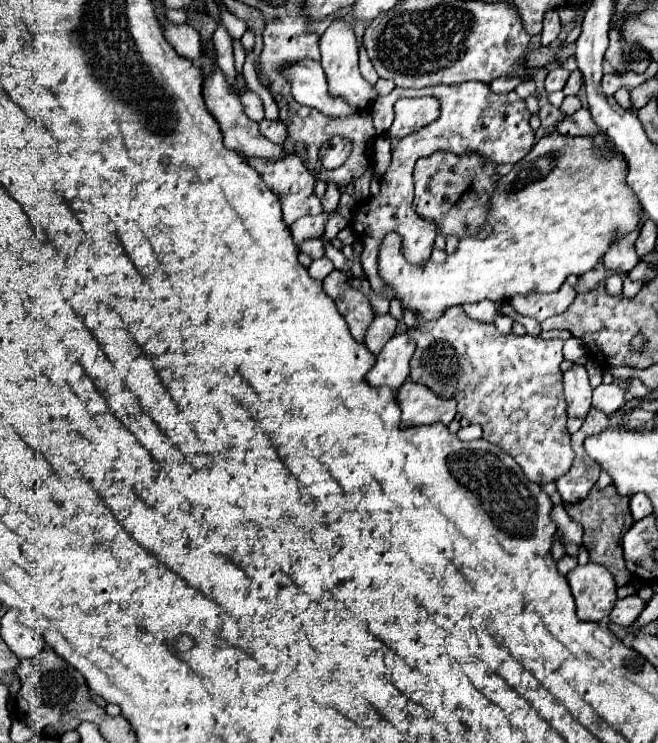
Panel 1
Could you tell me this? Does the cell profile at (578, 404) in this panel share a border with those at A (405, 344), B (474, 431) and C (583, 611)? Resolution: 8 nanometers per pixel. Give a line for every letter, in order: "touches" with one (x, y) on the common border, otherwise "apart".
A: apart
B: apart
C: apart

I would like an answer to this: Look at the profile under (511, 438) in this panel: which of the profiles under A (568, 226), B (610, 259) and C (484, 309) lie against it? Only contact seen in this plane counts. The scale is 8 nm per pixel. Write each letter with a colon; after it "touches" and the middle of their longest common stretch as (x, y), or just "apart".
A: touches (437, 316)
B: apart
C: touches (472, 319)

